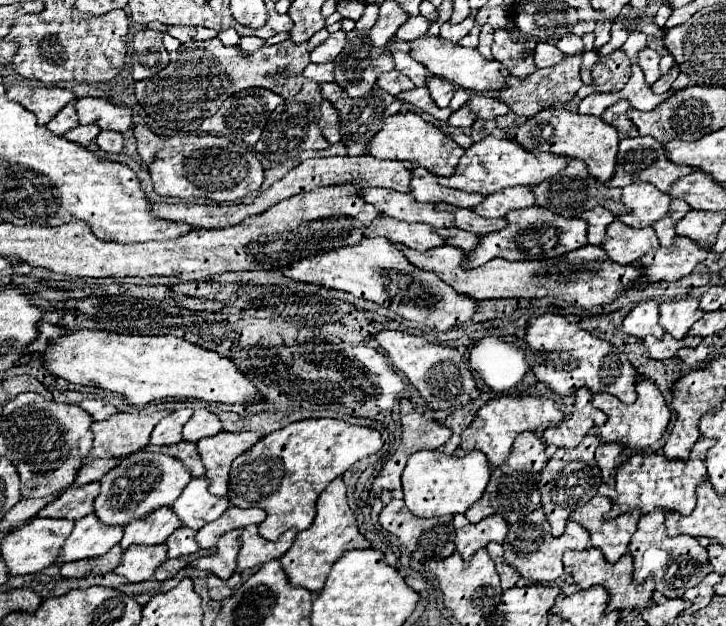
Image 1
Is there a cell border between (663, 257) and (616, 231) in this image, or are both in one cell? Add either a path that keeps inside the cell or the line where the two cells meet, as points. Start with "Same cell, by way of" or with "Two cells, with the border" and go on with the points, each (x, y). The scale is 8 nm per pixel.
Two cells, with the border (636, 263), (639, 259), (641, 259), (642, 256), (644, 256), (644, 254), (647, 254), (652, 250), (660, 248), (661, 245)

